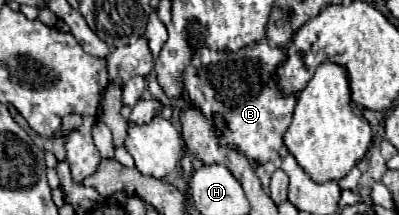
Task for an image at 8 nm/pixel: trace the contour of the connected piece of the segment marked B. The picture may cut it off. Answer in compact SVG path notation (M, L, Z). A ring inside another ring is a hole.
M266 38L260 40L260 44L230 54L212 52L198 40L192 42L196 44L196 56L188 66L188 72L184 72L184 100L198 106L206 116L220 114L228 124L228 132L220 136L222 142L238 148L250 162L276 160L296 106L296 98L280 96L280 92L276 92L276 82L272 80L272 68L284 60L284 50L270 48Z

